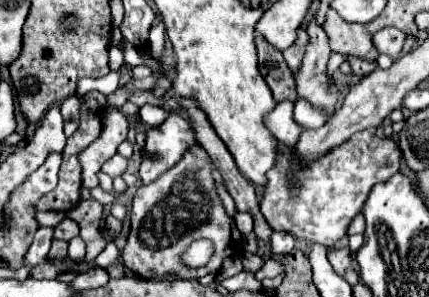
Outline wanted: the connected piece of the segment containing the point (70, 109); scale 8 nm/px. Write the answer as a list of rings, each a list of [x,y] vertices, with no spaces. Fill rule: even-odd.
[[[76,95],[62,101],[62,117],[64,117],[64,133],[70,137],[79,126],[80,101]]]

